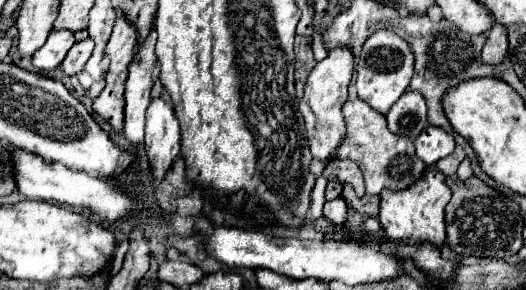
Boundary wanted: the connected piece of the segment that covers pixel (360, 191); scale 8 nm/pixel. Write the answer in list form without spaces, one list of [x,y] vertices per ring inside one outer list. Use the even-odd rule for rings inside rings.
[[[336,159],[330,163],[328,169],[324,169],[324,177],[326,179],[338,179],[340,183],[350,183],[356,191],[358,197],[364,197],[364,179],[362,179],[362,171],[354,161],[346,161],[346,159]]]

